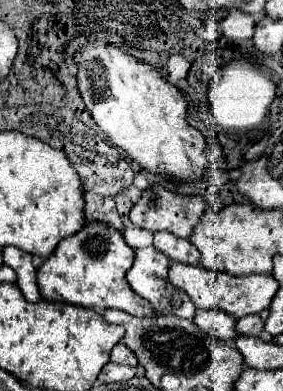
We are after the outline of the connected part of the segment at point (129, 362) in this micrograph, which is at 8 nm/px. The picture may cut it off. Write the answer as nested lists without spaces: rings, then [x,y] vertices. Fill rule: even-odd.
[[[122,342],[116,344],[116,346],[112,348],[112,352],[110,352],[110,360],[116,362],[116,364],[126,364],[126,366],[136,366],[136,364],[138,364],[136,356],[134,356]]]

